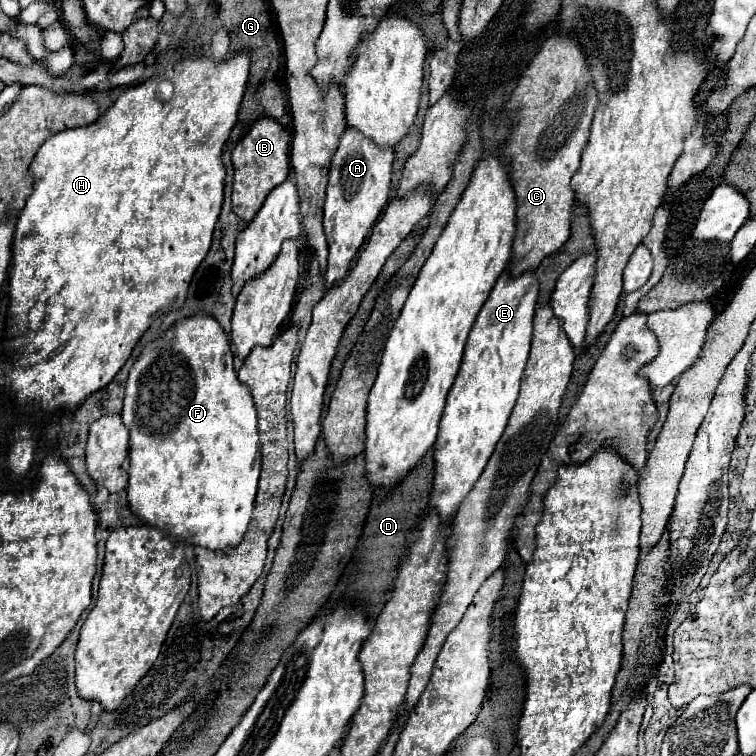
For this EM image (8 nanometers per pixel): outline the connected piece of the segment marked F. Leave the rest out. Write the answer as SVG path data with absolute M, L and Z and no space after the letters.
M192 316L188 320L176 322L162 338L150 342L144 346L142 354L138 356L136 364L130 370L128 384L126 384L126 396L124 396L124 408L122 408L122 422L130 430L130 448L128 448L128 506L134 516L144 520L150 526L156 526L158 530L176 536L192 546L202 546L208 550L232 550L236 548L248 528L248 522L252 518L258 478L260 478L260 436L256 428L256 410L250 396L250 388L244 386L236 378L236 370L232 364L232 350L228 336L220 328L220 324L210 316Z

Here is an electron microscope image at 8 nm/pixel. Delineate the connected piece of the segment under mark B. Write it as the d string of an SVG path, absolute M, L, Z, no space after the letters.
M264 116L254 122L248 134L236 144L232 150L232 164L234 164L234 186L232 186L232 210L242 220L250 222L260 206L264 204L270 190L282 184L290 174L290 132L278 124L274 118Z

